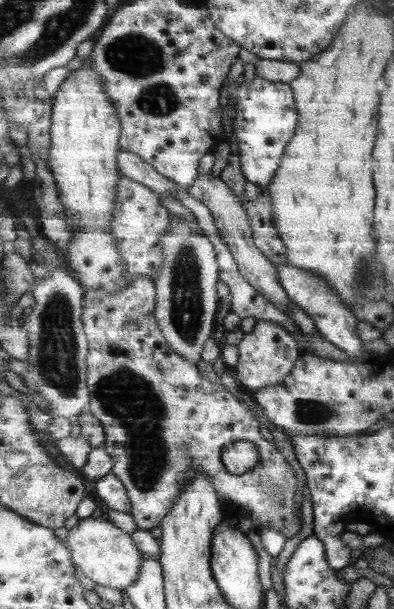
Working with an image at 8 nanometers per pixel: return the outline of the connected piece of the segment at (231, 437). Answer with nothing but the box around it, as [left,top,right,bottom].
[84,276,303,538]

